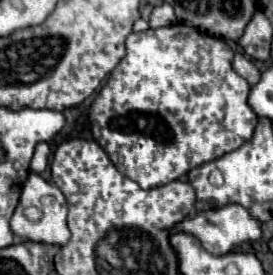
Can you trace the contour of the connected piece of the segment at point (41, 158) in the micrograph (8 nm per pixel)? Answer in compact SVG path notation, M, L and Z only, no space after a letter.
M38 143L36 151L34 151L34 157L32 157L32 163L30 163L30 169L34 173L42 173L48 167L50 153L52 153L52 149L50 149L48 143Z

